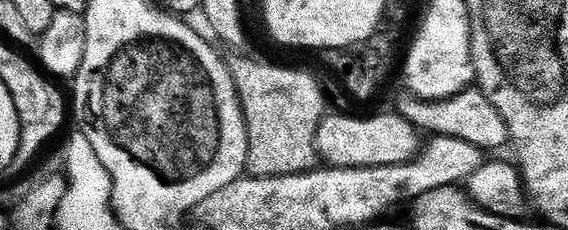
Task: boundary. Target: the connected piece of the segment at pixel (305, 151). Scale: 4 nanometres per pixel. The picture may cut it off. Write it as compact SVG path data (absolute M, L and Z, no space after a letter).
M254 58L229 59L228 65L246 125L245 169L255 178L280 177L315 169L320 157L314 137L327 109L317 80L306 70L273 66Z

